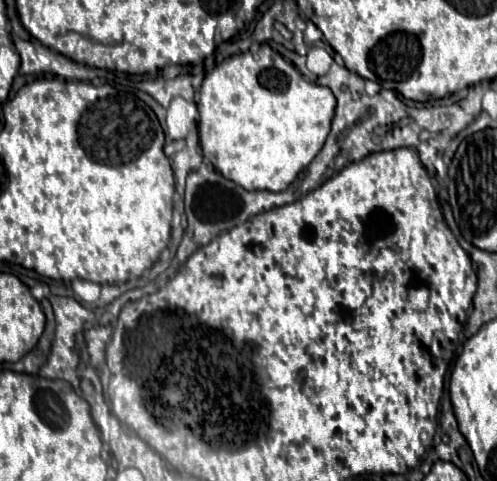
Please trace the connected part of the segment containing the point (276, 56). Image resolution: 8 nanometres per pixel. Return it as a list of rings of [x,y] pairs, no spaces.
[[[262,43],[258,47],[256,53],[240,53],[240,55],[232,55],[228,59],[224,59],[220,65],[214,67],[212,73],[208,73],[202,81],[202,87],[200,87],[200,101],[198,101],[198,113],[200,113],[200,119],[198,119],[198,129],[200,129],[200,147],[202,147],[202,153],[204,157],[208,157],[212,161],[212,165],[216,167],[216,171],[220,171],[226,179],[234,181],[236,185],[240,185],[242,189],[246,191],[284,191],[288,189],[288,185],[296,179],[296,175],[306,169],[310,165],[310,161],[318,155],[318,151],[322,149],[328,133],[330,133],[330,125],[332,125],[332,119],[334,119],[334,109],[336,109],[336,97],[332,95],[332,91],[328,87],[322,87],[322,85],[316,85],[316,83],[308,83],[302,73],[292,65],[288,63],[280,53],[276,53],[270,45]]]

